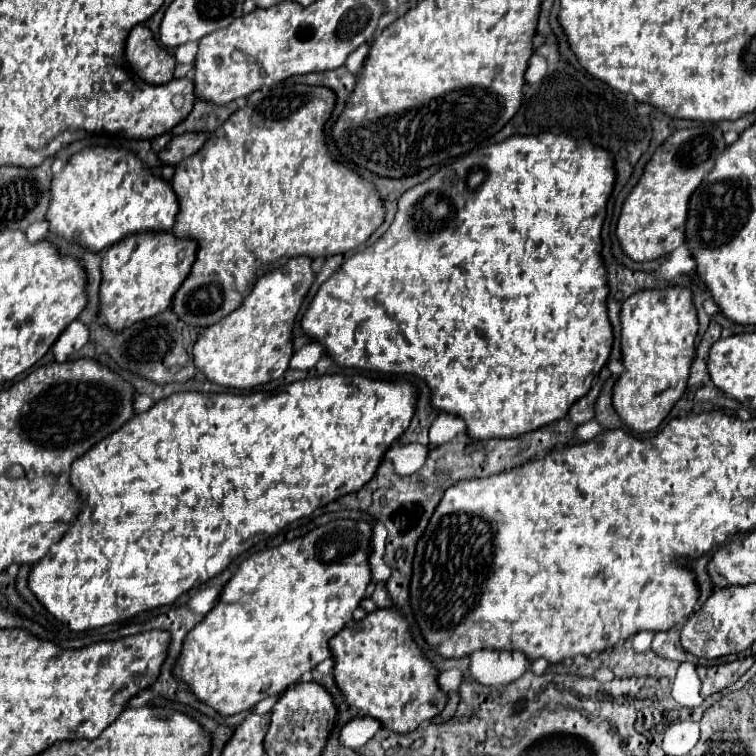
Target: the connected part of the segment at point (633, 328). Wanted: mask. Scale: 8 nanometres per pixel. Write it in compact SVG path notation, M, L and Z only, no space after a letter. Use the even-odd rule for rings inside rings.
M667 287L653 291L637 291L629 299L621 303L619 311L621 319L621 361L623 373L613 385L613 409L619 419L627 425L631 433L649 433L659 427L659 423L667 417L671 407L683 395L689 367L695 353L695 335L697 335L697 315L691 303L691 291L685 287Z

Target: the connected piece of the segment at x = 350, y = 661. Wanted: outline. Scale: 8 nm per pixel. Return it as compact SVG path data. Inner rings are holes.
M375 609L361 621L353 623L351 627L343 627L331 641L331 655L335 661L333 677L335 683L351 711L357 711L361 715L373 717L381 723L383 729L395 731L395 733L411 733L421 723L431 721L435 715L439 715L447 703L447 697L437 687L437 669L435 665L419 651L415 645L407 619L395 609Z

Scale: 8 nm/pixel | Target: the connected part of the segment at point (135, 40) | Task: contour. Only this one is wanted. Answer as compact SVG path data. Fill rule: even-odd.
M137 25L125 41L125 59L129 69L151 85L163 85L173 79L175 59L169 51L161 49L151 31Z

